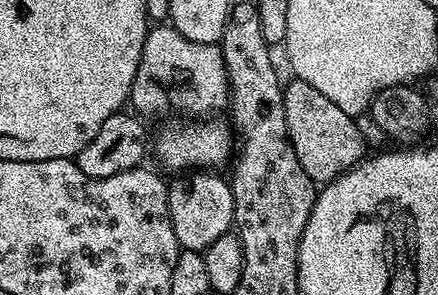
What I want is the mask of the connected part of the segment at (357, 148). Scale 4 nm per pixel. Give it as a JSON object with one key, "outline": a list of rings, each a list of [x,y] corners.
{"outline":[[[297,78],[291,82],[284,87],[284,112],[294,153],[298,153],[298,162],[302,164],[302,169],[306,169],[306,177],[310,177],[313,183],[333,183],[365,158],[364,135],[356,124],[359,122],[353,116],[342,113],[334,101],[326,101],[326,97],[322,97],[314,85]]]}

